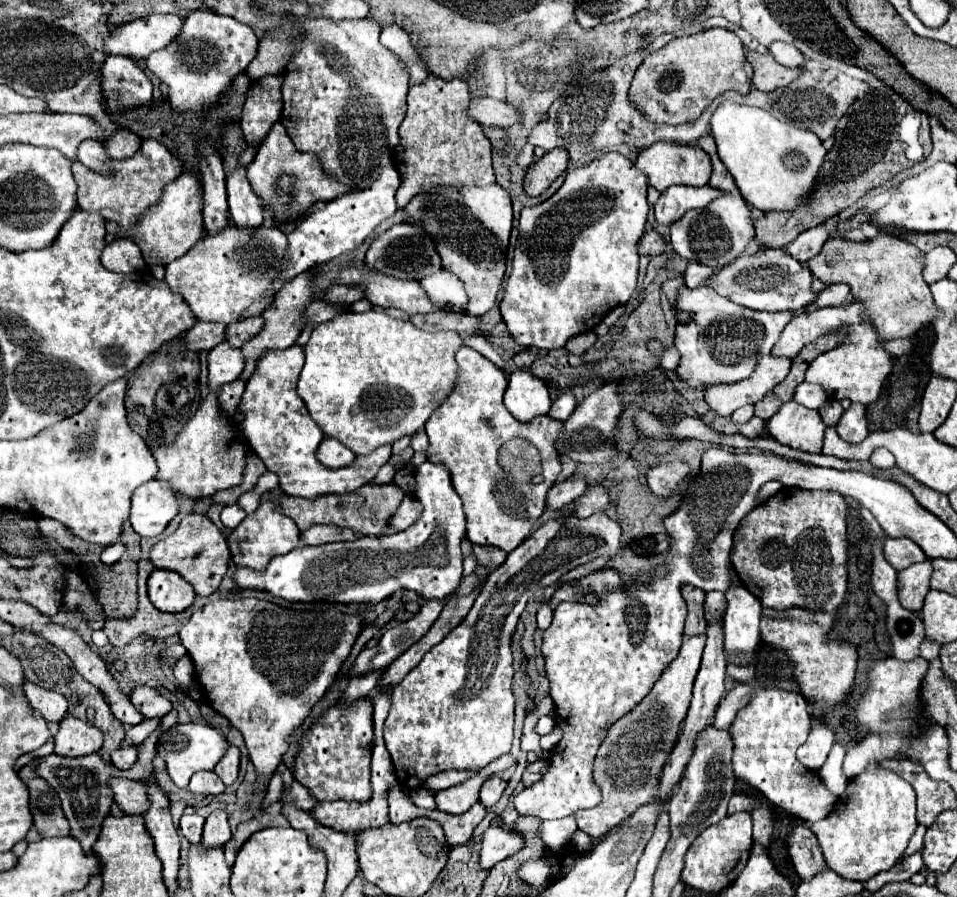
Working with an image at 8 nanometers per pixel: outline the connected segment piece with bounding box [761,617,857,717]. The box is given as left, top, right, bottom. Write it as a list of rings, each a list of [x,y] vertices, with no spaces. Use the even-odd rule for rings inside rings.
[[[761,619],[761,637],[765,643],[783,649],[795,669],[795,679],[801,687],[801,695],[807,699],[809,705],[815,709],[815,717],[823,717],[823,711],[835,707],[847,699],[855,679],[857,667],[857,653],[849,641],[835,641],[829,639],[819,625],[815,623],[799,623],[791,619]]]

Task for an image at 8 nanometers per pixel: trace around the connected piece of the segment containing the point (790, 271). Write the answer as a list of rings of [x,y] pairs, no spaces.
[[[765,249],[755,255],[741,255],[731,265],[723,267],[719,273],[715,273],[705,285],[717,289],[723,297],[733,299],[733,303],[745,305],[749,309],[757,311],[799,311],[809,307],[817,293],[811,289],[813,273],[807,269],[805,263],[793,259],[783,249]]]

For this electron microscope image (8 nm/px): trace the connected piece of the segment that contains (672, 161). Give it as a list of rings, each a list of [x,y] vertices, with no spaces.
[[[659,141],[659,143],[653,143],[647,149],[641,149],[635,165],[647,175],[649,185],[655,187],[659,193],[663,193],[671,185],[703,187],[705,183],[709,183],[709,177],[711,177],[709,155],[697,145],[681,145],[681,143],[671,143],[671,141]]]

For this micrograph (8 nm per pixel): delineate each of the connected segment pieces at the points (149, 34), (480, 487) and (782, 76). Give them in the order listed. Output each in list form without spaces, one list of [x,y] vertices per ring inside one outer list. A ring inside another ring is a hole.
[[[149,15],[125,25],[109,25],[105,47],[113,55],[121,51],[157,51],[159,45],[169,45],[181,31],[183,21],[177,15]]]
[[[471,347],[459,349],[457,363],[461,371],[453,393],[439,409],[433,411],[425,425],[429,435],[427,459],[445,465],[451,471],[455,491],[463,501],[463,511],[467,517],[467,539],[477,545],[499,547],[509,554],[521,545],[537,519],[543,515],[547,491],[561,473],[561,457],[555,449],[555,441],[563,431],[563,421],[547,415],[535,417],[529,423],[517,421],[503,405],[507,379],[495,363]],[[513,437],[523,437],[539,449],[543,463],[541,483],[531,483],[529,487],[499,467],[497,451]]]
[[[747,51],[747,61],[753,67],[751,83],[759,91],[775,91],[777,87],[785,87],[801,73],[801,69],[789,69],[779,65],[769,53]]]

